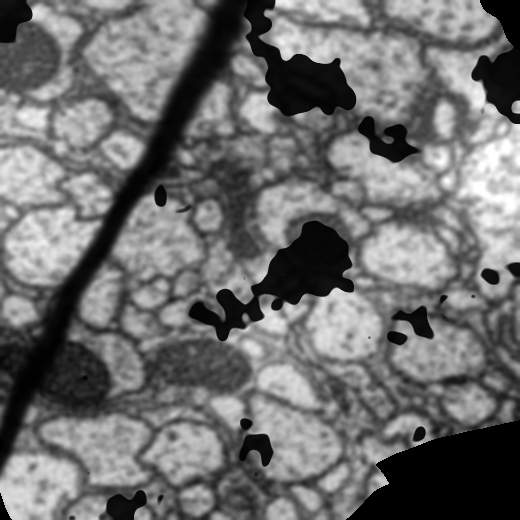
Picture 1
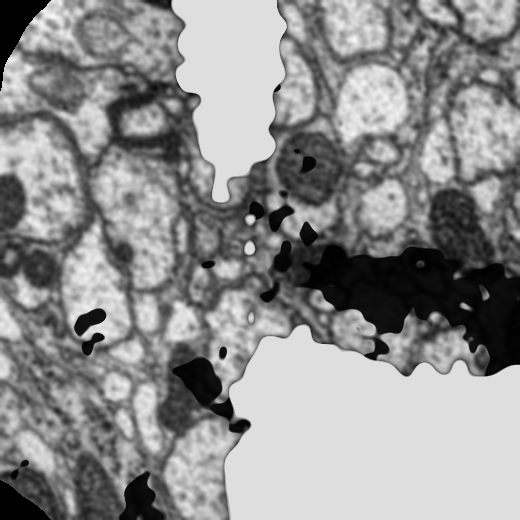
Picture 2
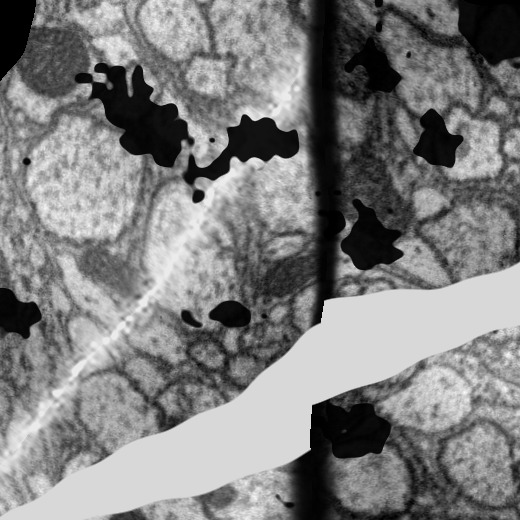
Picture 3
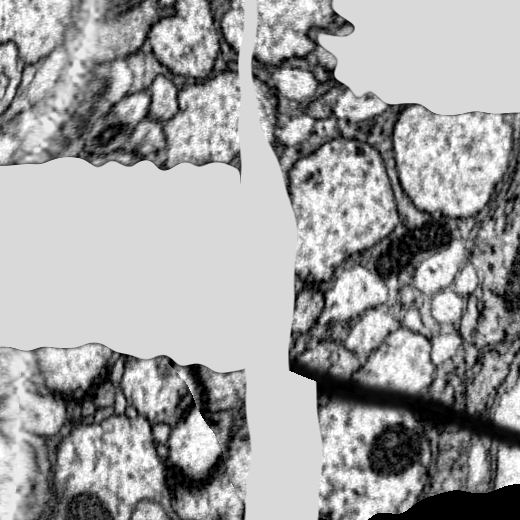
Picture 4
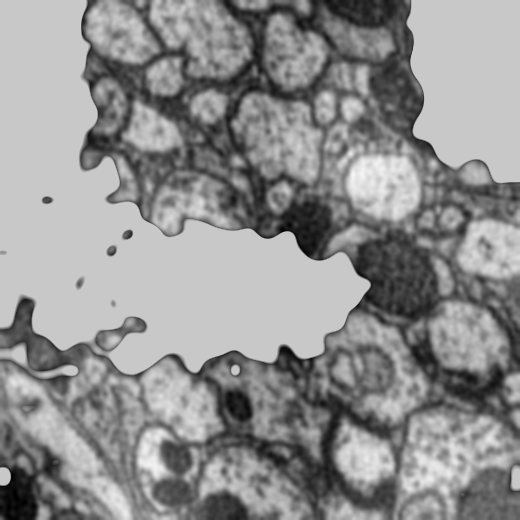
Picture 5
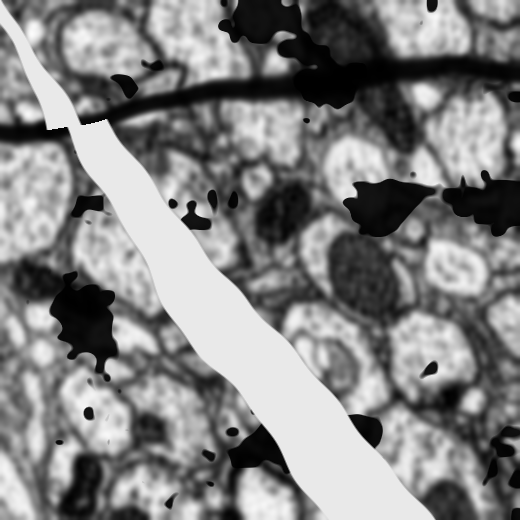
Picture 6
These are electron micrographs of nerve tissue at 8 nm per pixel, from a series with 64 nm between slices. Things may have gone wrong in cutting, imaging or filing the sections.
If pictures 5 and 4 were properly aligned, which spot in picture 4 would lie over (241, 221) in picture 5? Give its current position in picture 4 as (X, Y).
(301, 197)

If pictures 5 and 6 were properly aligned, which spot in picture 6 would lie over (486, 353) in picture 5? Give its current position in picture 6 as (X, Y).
(447, 366)

